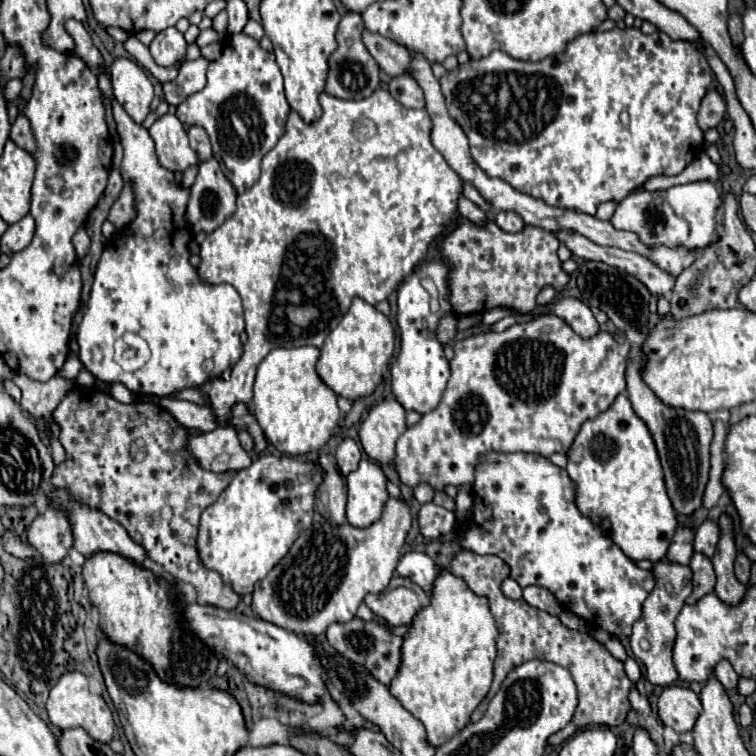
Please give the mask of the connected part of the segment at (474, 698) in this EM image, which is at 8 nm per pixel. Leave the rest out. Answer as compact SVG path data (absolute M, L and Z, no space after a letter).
M440 568L432 584L430 604L416 612L408 632L402 638L400 668L388 686L392 696L398 698L400 704L424 724L432 746L440 746L444 740L450 740L456 732L460 732L470 722L474 708L488 694L492 684L492 664L496 658L496 638L498 628L494 616L490 614L486 596L476 596L460 576Z

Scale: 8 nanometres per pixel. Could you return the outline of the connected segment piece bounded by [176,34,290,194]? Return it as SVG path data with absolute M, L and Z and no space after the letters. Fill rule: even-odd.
M232 34L224 42L220 60L208 66L206 86L188 96L176 106L176 116L182 124L202 126L212 142L214 158L220 162L224 176L232 182L238 194L248 190L260 178L260 162L280 136L290 106L284 96L280 68L272 52L260 48L258 40L244 34Z

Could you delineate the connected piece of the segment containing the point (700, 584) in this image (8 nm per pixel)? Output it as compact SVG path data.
M694 552L692 560L690 560L690 568L694 572L694 578L692 578L694 590L686 598L686 604L698 602L704 594L710 594L714 590L714 584L716 584L716 574L714 574L714 568L712 568L712 562L704 554Z

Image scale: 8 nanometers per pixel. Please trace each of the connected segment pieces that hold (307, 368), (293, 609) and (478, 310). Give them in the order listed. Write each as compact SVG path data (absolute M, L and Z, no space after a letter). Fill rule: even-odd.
M316 346L274 348L260 364L254 382L254 418L266 438L282 454L300 456L318 452L332 436L340 420L336 392L328 388L316 374L320 350Z
M390 498L388 504L384 506L382 518L370 524L368 528L356 528L350 526L348 522L338 526L324 522L318 528L302 530L296 542L292 544L292 548L288 550L288 554L272 568L272 572L266 578L256 582L252 592L252 606L250 606L252 612L266 622L272 622L276 626L288 628L290 632L306 634L306 636L318 636L326 632L326 628L334 622L352 620L366 594L382 592L388 586L394 568L400 560L410 524L412 524L412 516L406 502Z
M460 218L456 230L439 239L439 246L440 256L452 266L448 286L456 316L482 314L496 306L532 312L536 308L536 296L544 286L554 286L560 292L570 280L556 254L560 242L552 232L542 228L526 226L522 232L510 234L496 228L494 220L488 220L488 228L476 228L476 224Z

